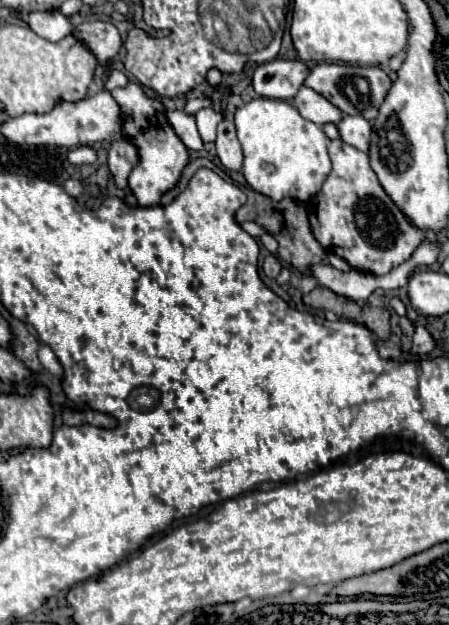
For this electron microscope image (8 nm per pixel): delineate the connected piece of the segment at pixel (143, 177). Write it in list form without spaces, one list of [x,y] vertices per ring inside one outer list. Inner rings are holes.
[[[131,82],[127,88],[115,88],[111,94],[127,116],[125,134],[139,150],[139,164],[129,176],[131,192],[137,196],[139,206],[157,206],[161,196],[177,184],[181,170],[187,166],[189,162],[187,148],[183,146],[183,142],[175,136],[173,128],[169,126],[163,104],[147,98],[145,92],[135,82]]]

